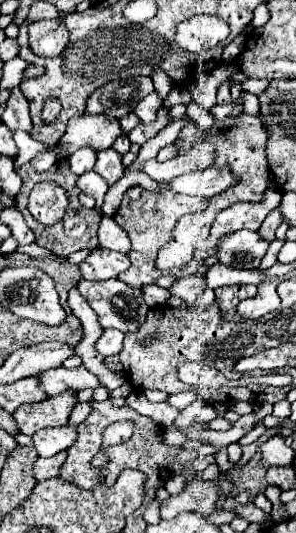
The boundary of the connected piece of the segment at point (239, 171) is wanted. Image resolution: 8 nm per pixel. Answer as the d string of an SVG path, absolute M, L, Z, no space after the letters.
M244 111L236 117L230 115L226 119L214 119L214 125L208 131L202 131L200 125L190 115L186 115L184 121L186 121L186 125L182 127L180 137L176 139L176 147L178 147L176 155L186 155L196 141L206 139L214 145L214 165L212 167L220 169L220 167L224 167L224 161L226 161L226 167L232 171L232 175L238 181L236 185L232 185L226 191L212 197L208 203L208 211L218 213L218 211L222 211L228 205L234 205L238 201L262 201L262 195L268 189L268 163L264 161L268 135L262 129L262 121L254 115L244 113Z

